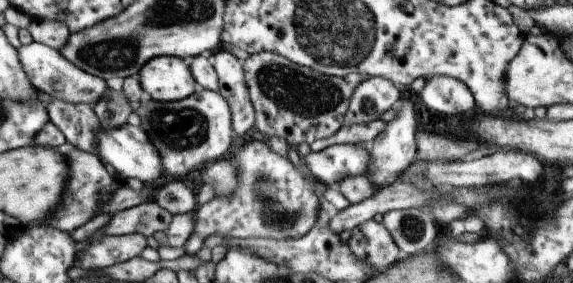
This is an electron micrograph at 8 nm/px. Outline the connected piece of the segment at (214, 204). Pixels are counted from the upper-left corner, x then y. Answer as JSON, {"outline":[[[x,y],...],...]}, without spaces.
{"outline":[[[251,141],[235,153],[231,159],[234,165],[238,187],[230,199],[227,196],[215,196],[212,201],[197,207],[197,225],[186,241],[185,255],[193,256],[203,247],[203,241],[210,235],[228,234],[234,238],[272,238],[273,240],[298,239],[308,235],[315,226],[320,211],[320,198],[317,185],[321,181],[311,176],[310,171],[299,171],[287,157],[277,155],[270,145],[263,141]]]}

